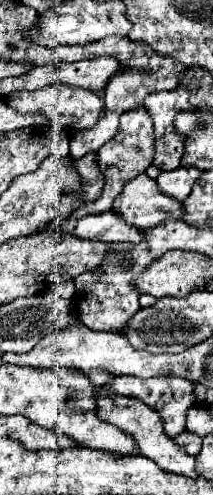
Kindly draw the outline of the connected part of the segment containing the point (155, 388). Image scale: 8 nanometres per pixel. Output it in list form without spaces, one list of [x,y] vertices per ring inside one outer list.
[[[120,375],[116,379],[112,379],[108,385],[104,385],[106,389],[116,391],[118,395],[126,395],[126,397],[136,397],[140,401],[144,401],[146,405],[150,405],[154,411],[160,413],[162,421],[164,421],[164,429],[168,437],[176,437],[178,433],[182,433],[186,429],[186,413],[190,407],[194,407],[196,397],[192,391],[192,381],[182,379],[182,377],[152,377],[152,379],[140,379],[140,377],[130,377],[130,375]]]

